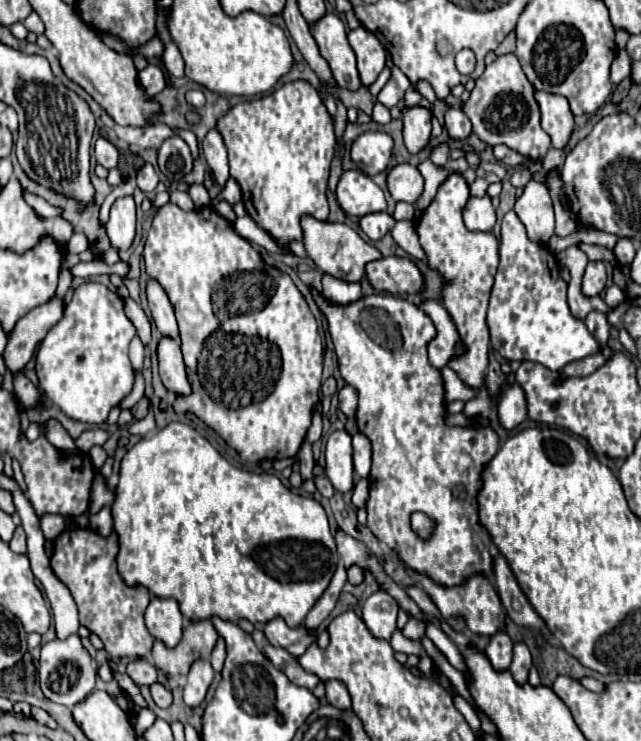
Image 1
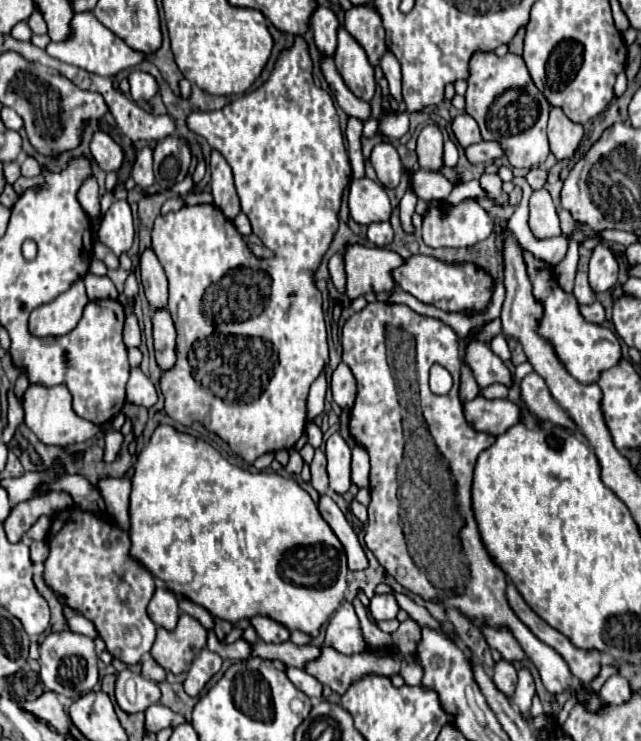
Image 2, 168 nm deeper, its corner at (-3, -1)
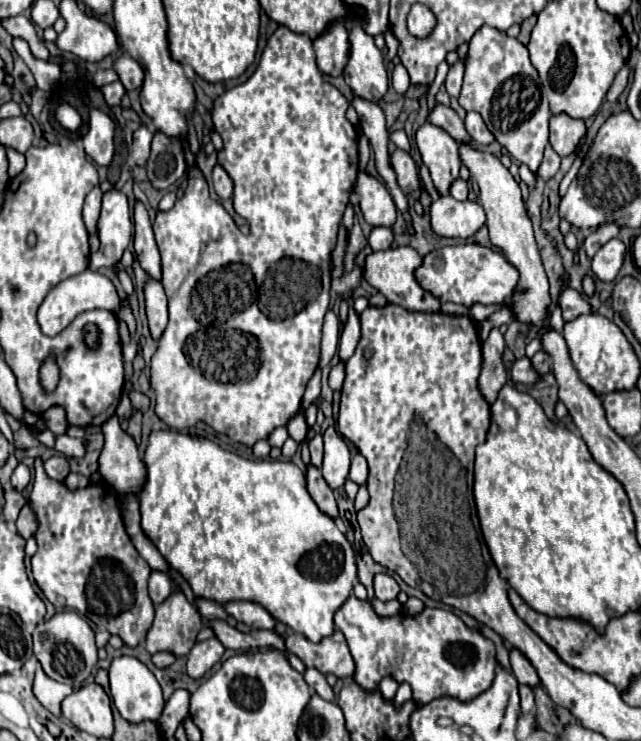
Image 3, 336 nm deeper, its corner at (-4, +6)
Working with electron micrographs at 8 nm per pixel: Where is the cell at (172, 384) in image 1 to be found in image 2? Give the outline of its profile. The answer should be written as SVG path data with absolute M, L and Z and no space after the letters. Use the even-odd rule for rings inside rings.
M157 308L153 312L153 344L161 370L171 368L175 364L175 326L167 308Z

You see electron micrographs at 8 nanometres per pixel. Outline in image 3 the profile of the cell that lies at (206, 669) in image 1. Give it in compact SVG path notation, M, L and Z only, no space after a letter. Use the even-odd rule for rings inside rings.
M214 637L200 641L188 653L188 675L192 679L200 679L206 671L210 671L222 657L224 645Z

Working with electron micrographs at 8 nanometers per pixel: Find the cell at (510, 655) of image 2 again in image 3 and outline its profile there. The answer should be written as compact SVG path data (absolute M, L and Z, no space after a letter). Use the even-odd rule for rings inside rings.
M516 647L510 649L510 663L512 663L512 671L514 671L518 683L524 683L530 687L536 687L540 683L538 673L532 667L532 663L528 663L528 659L524 659L524 653L516 651Z

